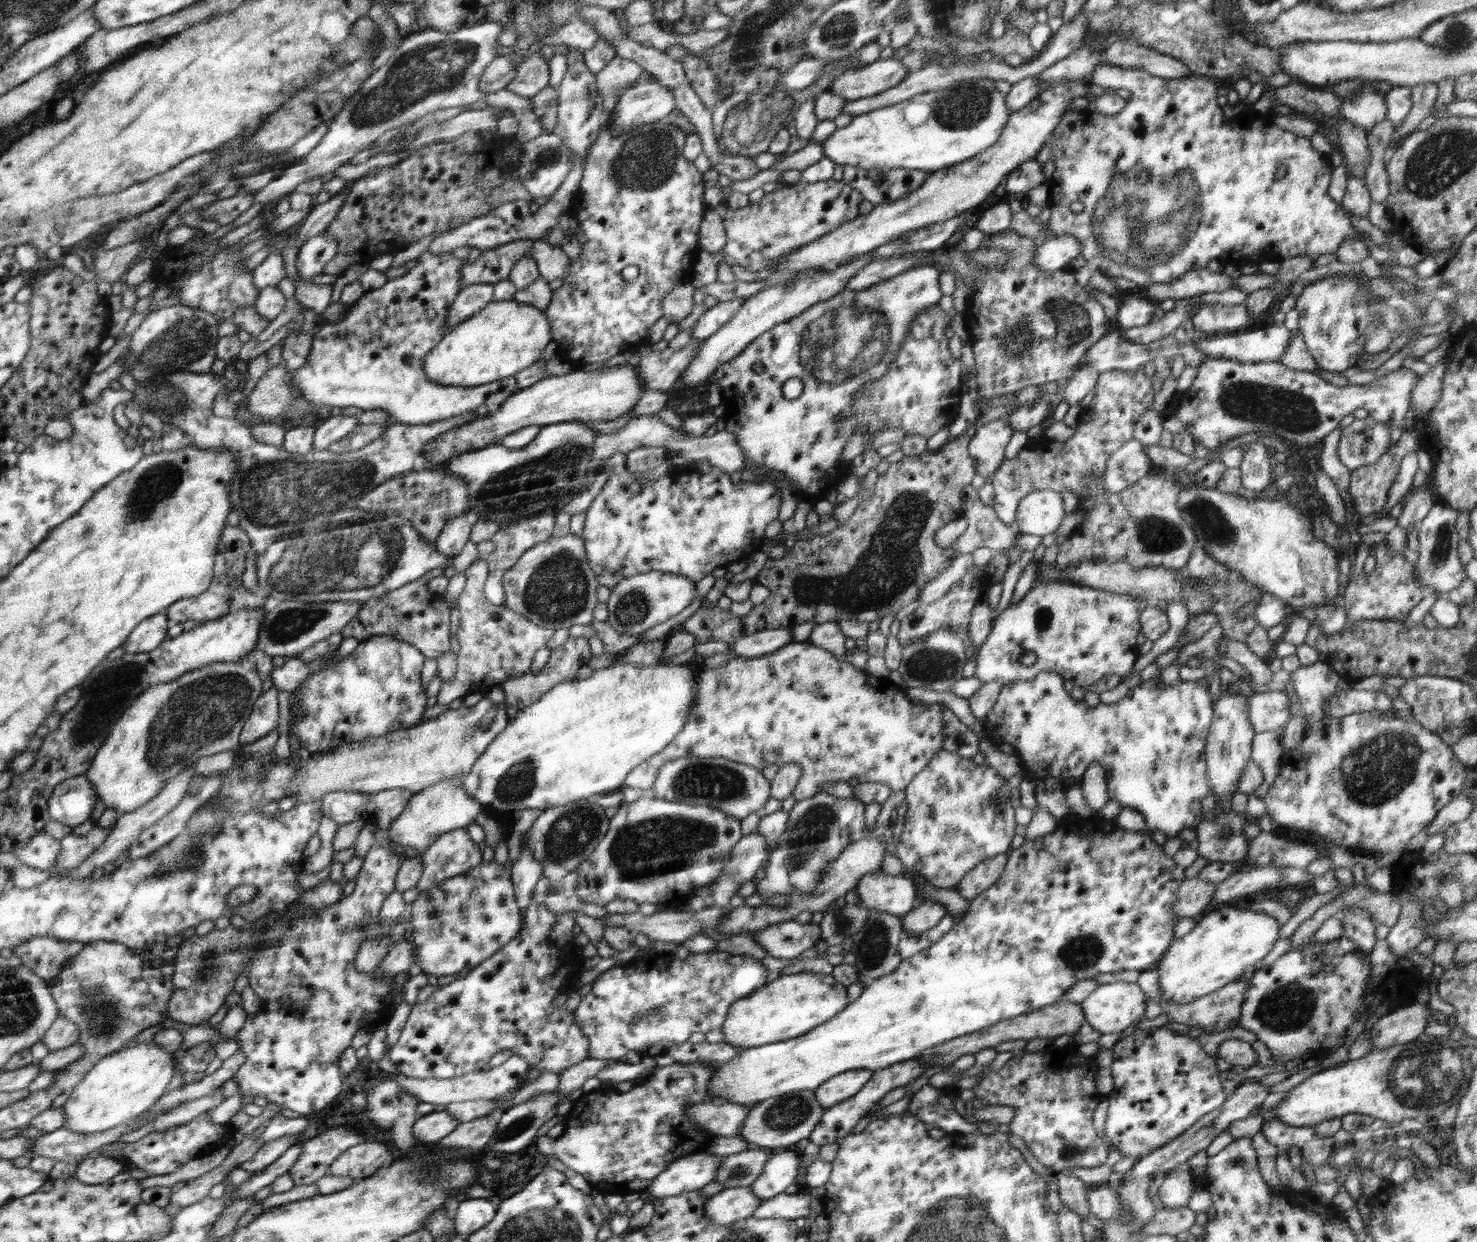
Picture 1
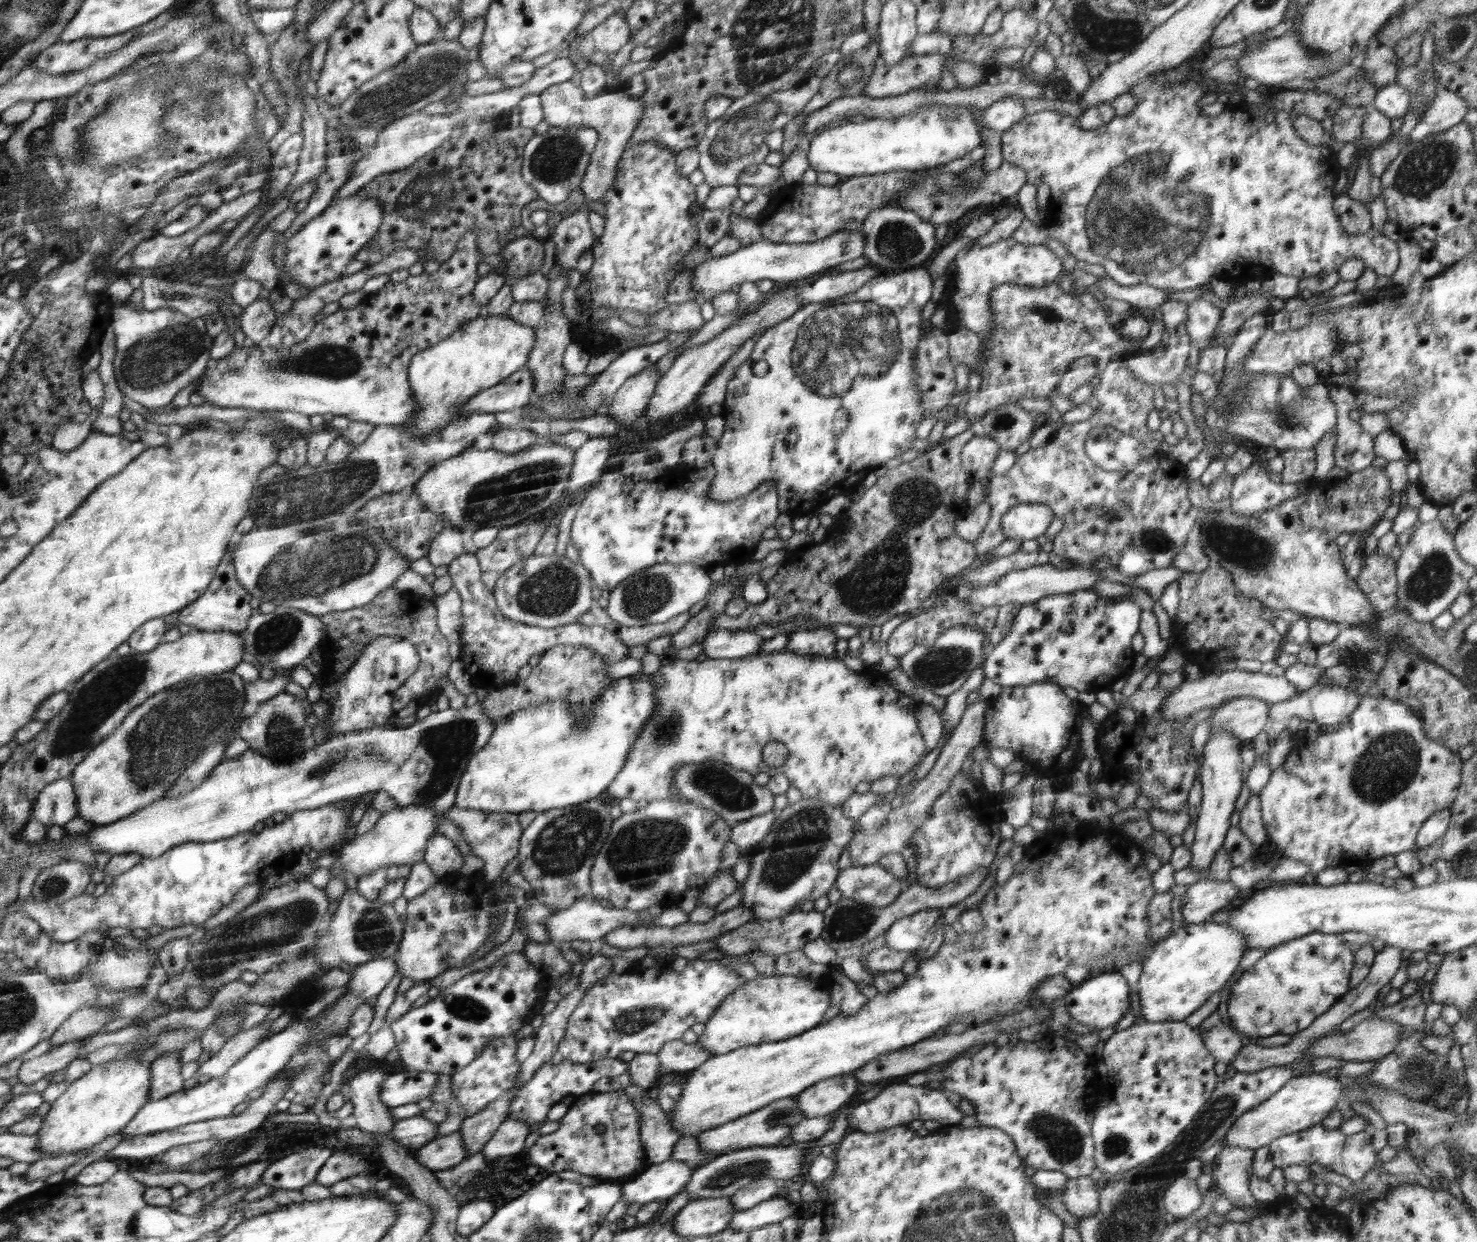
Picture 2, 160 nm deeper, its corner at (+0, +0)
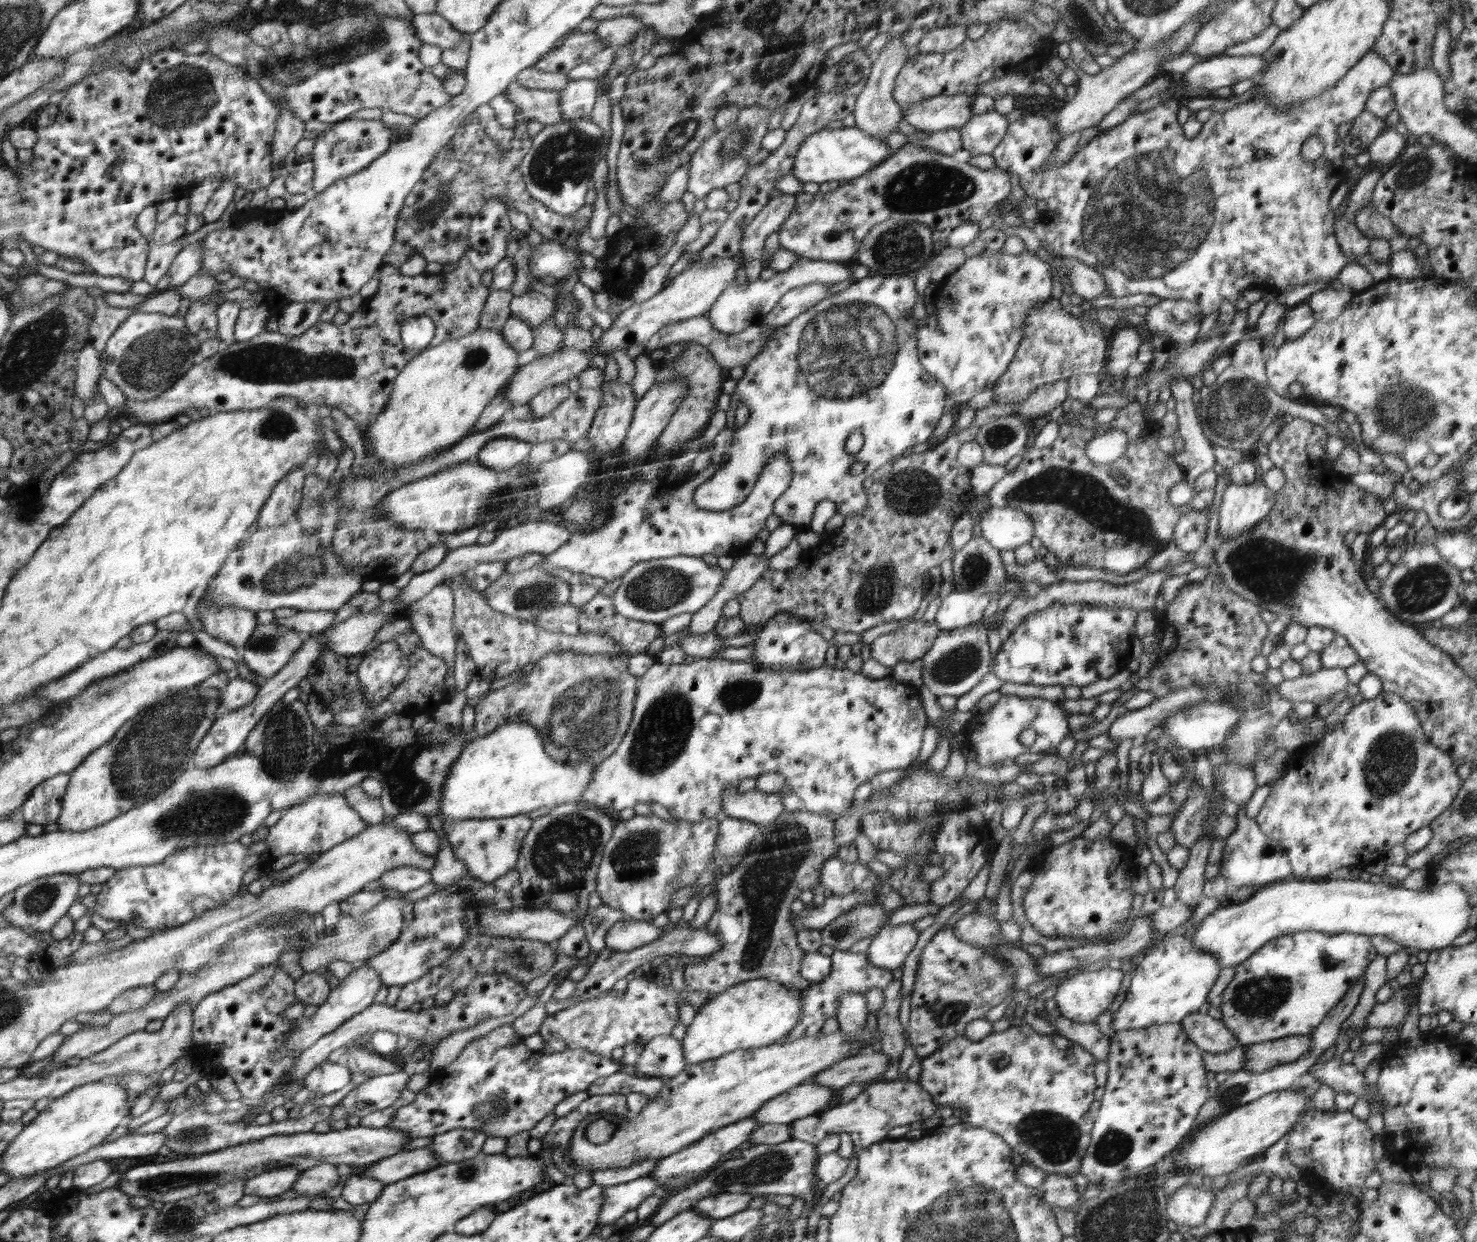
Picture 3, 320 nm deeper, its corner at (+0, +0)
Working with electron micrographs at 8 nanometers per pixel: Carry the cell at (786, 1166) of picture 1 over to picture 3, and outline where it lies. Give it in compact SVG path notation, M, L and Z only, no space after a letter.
M722 1193L702 1198L693 1204L693 1210L705 1214L713 1220L720 1220L747 1208L752 1200L751 1194Z

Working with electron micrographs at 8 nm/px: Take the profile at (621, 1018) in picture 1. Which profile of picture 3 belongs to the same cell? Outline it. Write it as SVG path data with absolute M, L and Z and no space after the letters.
M629 977L624 993L618 993L610 988L596 998L562 1009L555 1015L549 1015L540 1024L538 1035L554 1052L587 1048L590 1052L608 1056L619 1046L628 1044L644 1046L660 1034L672 1034L670 1030L678 1022L678 1003L676 1003L678 1000L688 1002L698 1010L712 998L714 996L709 992L692 990L687 984L685 991L677 991L671 984L662 988L648 977Z

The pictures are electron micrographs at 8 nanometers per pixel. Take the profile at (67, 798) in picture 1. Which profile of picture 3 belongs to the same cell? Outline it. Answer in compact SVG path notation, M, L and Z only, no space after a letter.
M62 773L40 783L20 808L24 820L27 823L46 825L60 818L70 777L71 774Z

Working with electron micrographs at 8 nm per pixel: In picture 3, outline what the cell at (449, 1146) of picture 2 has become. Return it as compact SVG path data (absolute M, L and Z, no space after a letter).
M429 1148L400 1151L398 1154L377 1160L371 1165L363 1166L360 1177L374 1178L384 1186L410 1176L434 1170L439 1160Z

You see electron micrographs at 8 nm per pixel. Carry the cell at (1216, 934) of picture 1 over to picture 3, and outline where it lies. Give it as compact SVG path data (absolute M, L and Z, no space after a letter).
M1186 932L1182 936L1162 940L1164 943L1157 940L1138 958L1138 967L1132 970L1125 1000L1112 1016L1114 1032L1180 1023L1185 1016L1203 1008L1210 988L1220 976L1222 967L1216 957L1200 951L1192 943L1194 936L1185 934Z

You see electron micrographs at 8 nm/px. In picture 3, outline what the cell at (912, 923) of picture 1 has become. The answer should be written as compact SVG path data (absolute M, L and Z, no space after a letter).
M912 923L886 925L868 947L868 963L894 973L903 966L902 963L914 949L919 936L920 932L915 930Z

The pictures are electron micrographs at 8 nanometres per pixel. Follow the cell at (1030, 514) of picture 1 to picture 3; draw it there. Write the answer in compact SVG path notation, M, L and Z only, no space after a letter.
M990 507L980 521L980 534L998 551L1014 551L1034 537L1033 518L1016 508Z

